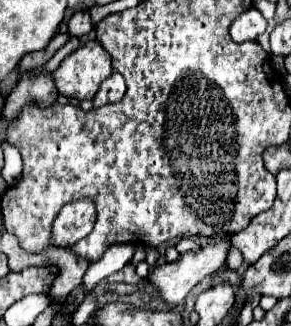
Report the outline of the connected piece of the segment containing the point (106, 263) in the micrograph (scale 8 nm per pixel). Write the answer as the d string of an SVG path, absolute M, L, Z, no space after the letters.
M113 244L109 246L109 250L95 262L89 266L89 270L83 276L83 282L87 286L87 292L103 278L111 276L113 272L119 272L133 256L135 252L135 244Z

